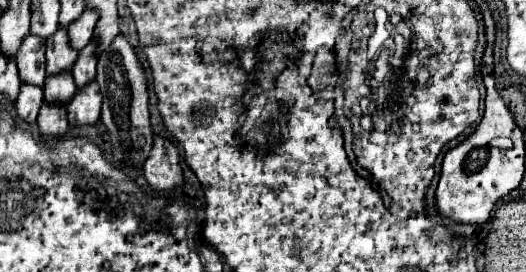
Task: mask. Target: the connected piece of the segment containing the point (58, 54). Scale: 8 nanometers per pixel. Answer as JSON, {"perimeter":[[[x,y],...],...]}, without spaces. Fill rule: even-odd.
{"perimeter":[[[58,29],[52,37],[46,41],[46,73],[58,75],[64,71],[70,71],[78,53],[68,45],[66,29]]]}

